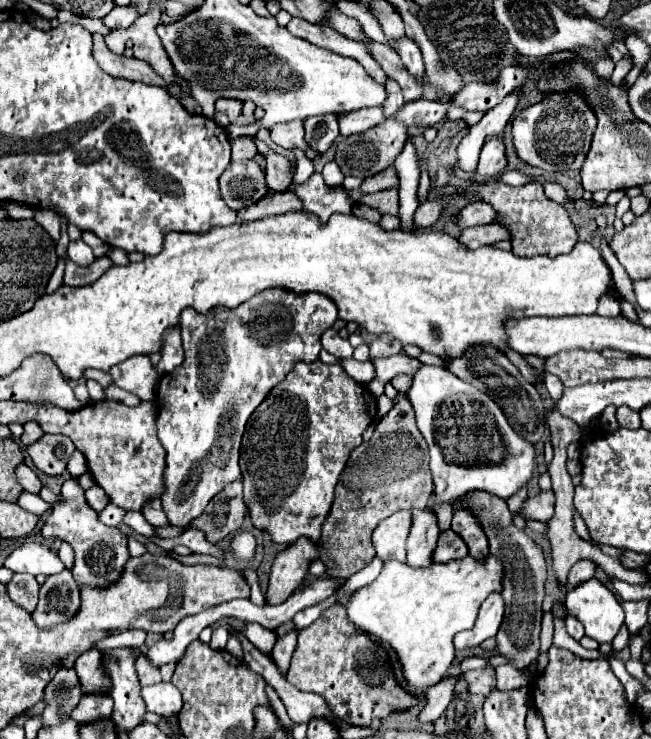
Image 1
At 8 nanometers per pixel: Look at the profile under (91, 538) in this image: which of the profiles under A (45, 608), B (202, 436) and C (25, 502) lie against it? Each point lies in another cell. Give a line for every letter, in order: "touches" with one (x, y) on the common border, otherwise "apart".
A: touches (74, 580)
B: apart
C: touches (45, 501)

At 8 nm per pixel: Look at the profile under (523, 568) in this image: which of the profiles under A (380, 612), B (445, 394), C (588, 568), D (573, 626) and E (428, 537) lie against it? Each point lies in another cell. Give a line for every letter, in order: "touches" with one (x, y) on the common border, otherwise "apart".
A: touches (501, 567)
B: touches (482, 490)
C: apart
D: apart
E: apart

